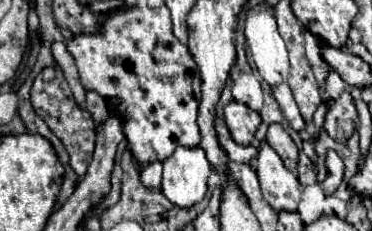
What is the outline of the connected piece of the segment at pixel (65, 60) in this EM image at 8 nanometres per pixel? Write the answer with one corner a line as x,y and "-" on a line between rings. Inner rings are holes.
63,41
53,43
53,57
55,57
57,65
61,67
61,71
65,73
65,79
67,79
71,91
73,91
75,101
79,103
79,107
83,107
85,105
85,89
83,89
83,85
79,81
79,73
77,73
77,67
75,67
75,59
71,57
71,53
67,51
67,47
65,47

